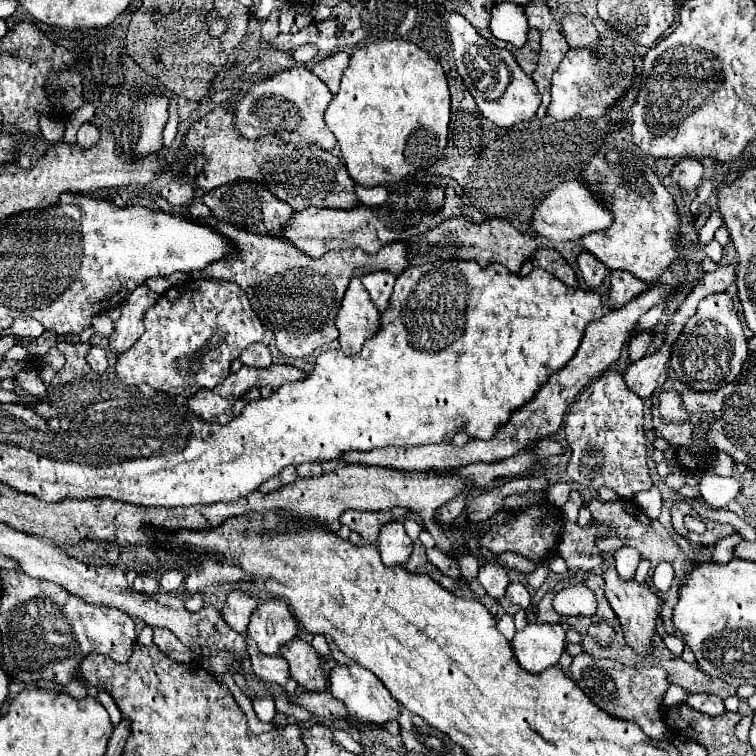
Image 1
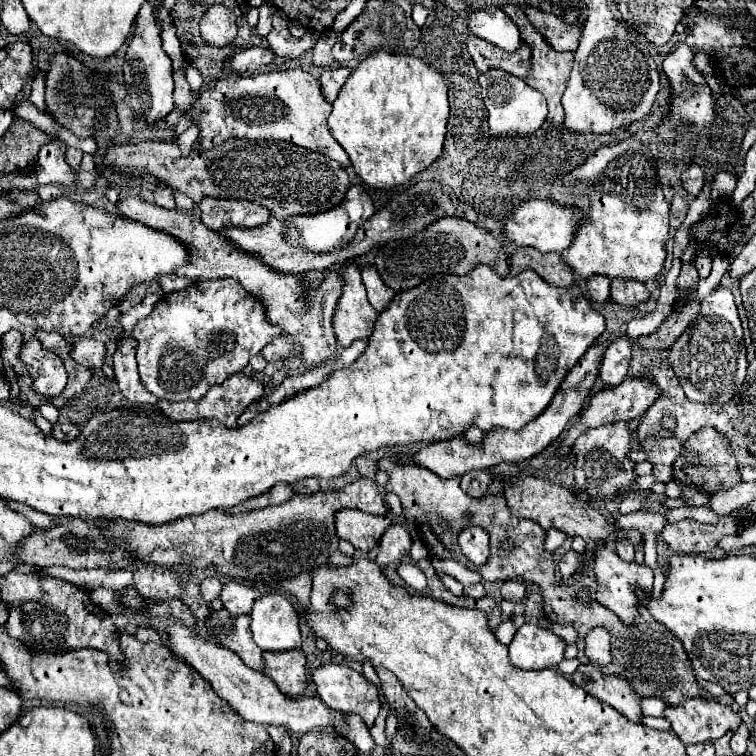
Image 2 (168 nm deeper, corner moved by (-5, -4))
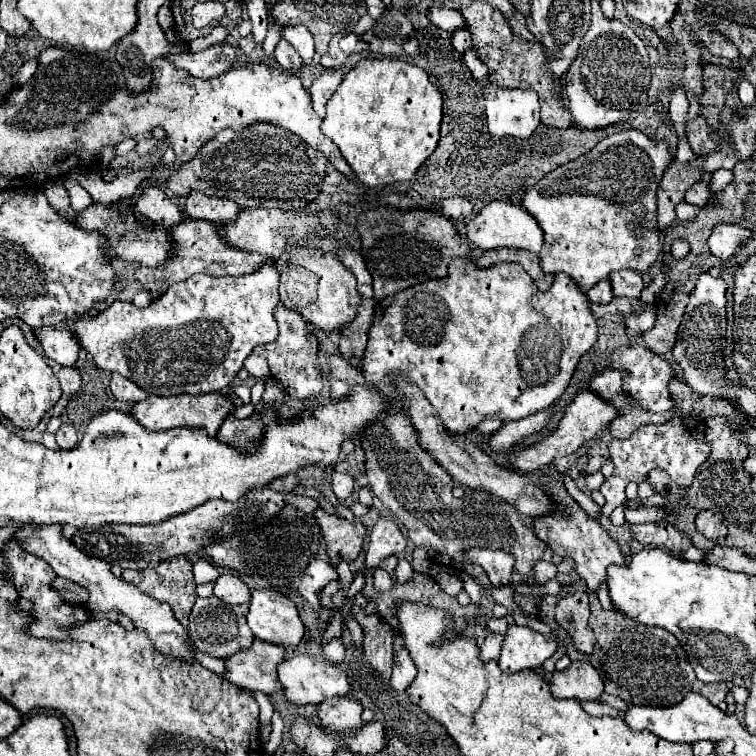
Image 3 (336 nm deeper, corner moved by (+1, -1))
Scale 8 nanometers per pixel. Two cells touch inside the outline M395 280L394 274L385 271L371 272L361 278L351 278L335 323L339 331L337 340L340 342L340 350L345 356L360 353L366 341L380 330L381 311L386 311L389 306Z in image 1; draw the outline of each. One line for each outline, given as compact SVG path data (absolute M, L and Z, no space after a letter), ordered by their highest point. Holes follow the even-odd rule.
M378 271L361 276L362 285L378 311L386 311L393 293L396 277L391 272Z
M351 278L339 307L338 315L336 315L335 324L339 331L337 340L340 342L340 350L345 356L360 353L366 341L380 330L381 311L378 311L374 302L371 301L370 295L362 285L361 278Z

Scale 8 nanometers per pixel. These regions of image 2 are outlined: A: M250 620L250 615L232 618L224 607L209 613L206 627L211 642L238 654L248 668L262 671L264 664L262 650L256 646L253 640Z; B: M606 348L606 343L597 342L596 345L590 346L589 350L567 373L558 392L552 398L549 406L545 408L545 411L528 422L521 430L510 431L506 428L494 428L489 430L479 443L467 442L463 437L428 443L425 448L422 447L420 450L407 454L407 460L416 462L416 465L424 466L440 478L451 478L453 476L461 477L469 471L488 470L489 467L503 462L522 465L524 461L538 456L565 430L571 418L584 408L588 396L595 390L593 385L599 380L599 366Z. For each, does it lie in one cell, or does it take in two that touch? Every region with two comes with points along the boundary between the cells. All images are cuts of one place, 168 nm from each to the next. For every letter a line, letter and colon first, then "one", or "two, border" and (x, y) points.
A: one
B: one

